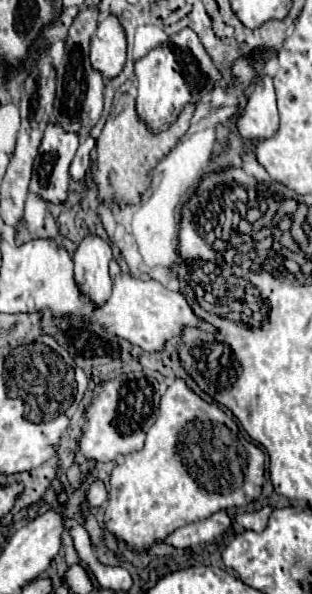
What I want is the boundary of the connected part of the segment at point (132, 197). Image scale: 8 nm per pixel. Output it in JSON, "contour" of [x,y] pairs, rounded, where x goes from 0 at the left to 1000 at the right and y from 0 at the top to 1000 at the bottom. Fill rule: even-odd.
{"contour":[[[397,157],[378,173],[372,173],[372,190],[353,190],[340,200],[340,210],[308,237],[308,305],[314,305],[314,328],[333,338],[372,335],[372,338],[404,338],[404,342],[442,342],[449,325],[474,315],[481,308],[481,291],[506,278],[506,271],[538,261],[558,247],[564,237],[603,221],[609,200],[622,194],[628,177],[603,173],[571,200],[526,221],[487,224],[474,210],[442,197],[436,190],[436,170],[423,160]]]}

